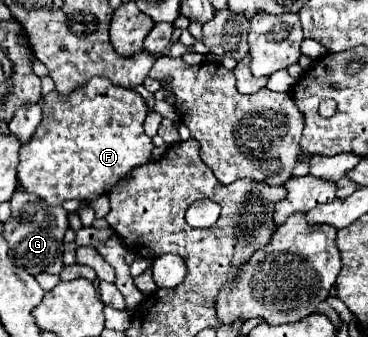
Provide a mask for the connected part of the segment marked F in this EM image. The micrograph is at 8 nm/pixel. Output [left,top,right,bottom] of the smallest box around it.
[18,77,152,205]

